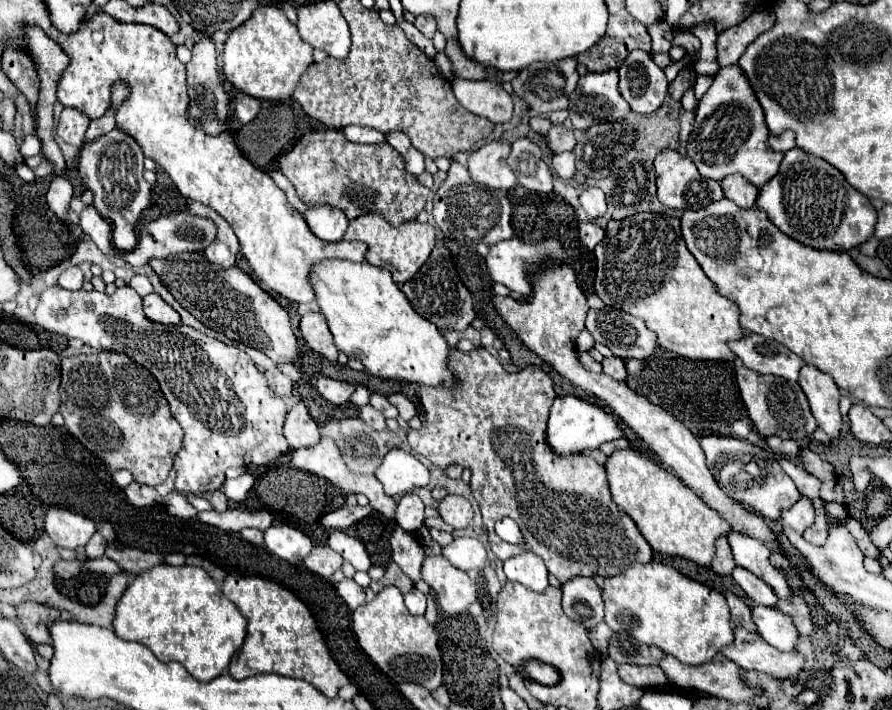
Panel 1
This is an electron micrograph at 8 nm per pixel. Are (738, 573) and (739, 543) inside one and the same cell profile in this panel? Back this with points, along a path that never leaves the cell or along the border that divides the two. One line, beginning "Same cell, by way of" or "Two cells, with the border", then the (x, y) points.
Two cells, with the border (736, 566), (747, 569), (755, 574), (755, 576), (762, 578), (773, 588), (775, 594), (780, 599)

